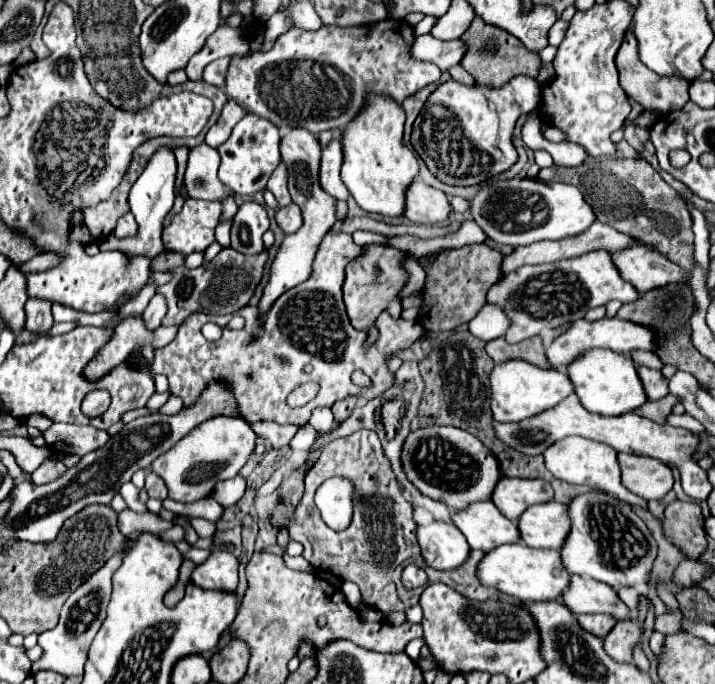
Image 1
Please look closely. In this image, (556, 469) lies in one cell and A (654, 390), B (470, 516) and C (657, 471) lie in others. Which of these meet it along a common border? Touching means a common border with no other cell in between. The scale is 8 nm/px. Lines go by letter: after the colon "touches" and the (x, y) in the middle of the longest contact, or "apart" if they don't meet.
A: apart
B: apart
C: touches (623, 484)

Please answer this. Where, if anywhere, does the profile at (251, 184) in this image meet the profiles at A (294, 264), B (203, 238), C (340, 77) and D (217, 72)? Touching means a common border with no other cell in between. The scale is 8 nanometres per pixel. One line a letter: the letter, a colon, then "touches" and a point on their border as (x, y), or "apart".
A: touches (280, 150)
B: apart
C: touches (264, 118)
D: apart

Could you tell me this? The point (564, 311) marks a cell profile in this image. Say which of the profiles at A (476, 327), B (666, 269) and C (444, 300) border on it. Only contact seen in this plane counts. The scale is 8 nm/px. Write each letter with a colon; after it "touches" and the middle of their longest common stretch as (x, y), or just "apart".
A: touches (505, 314)
B: touches (621, 275)
C: touches (489, 289)

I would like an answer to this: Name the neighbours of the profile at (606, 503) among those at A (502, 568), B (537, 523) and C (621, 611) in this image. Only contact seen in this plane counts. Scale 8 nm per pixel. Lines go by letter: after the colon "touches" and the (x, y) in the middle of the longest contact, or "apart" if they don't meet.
A: touches (562, 564)
B: touches (569, 527)
C: touches (595, 580)

